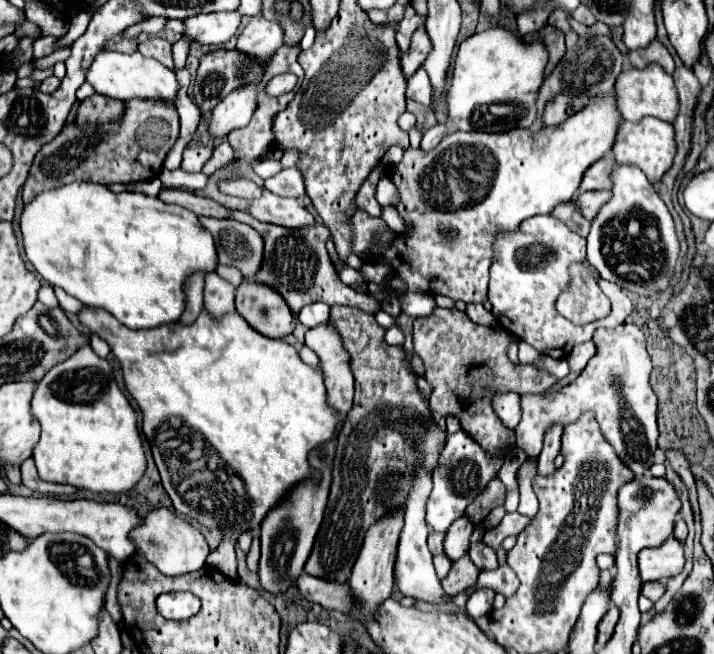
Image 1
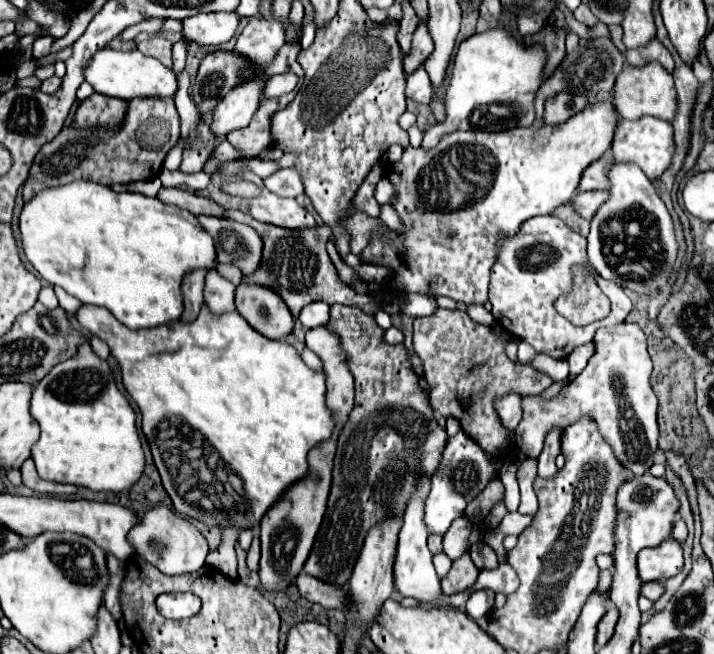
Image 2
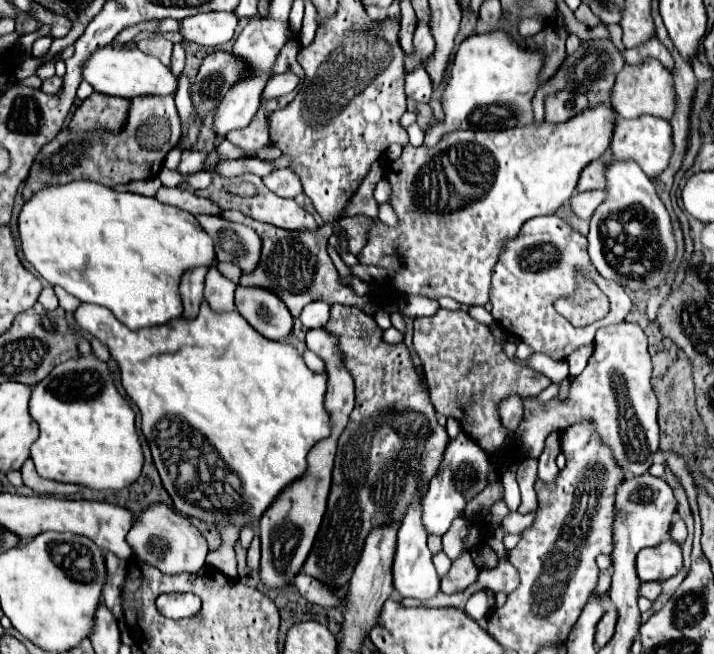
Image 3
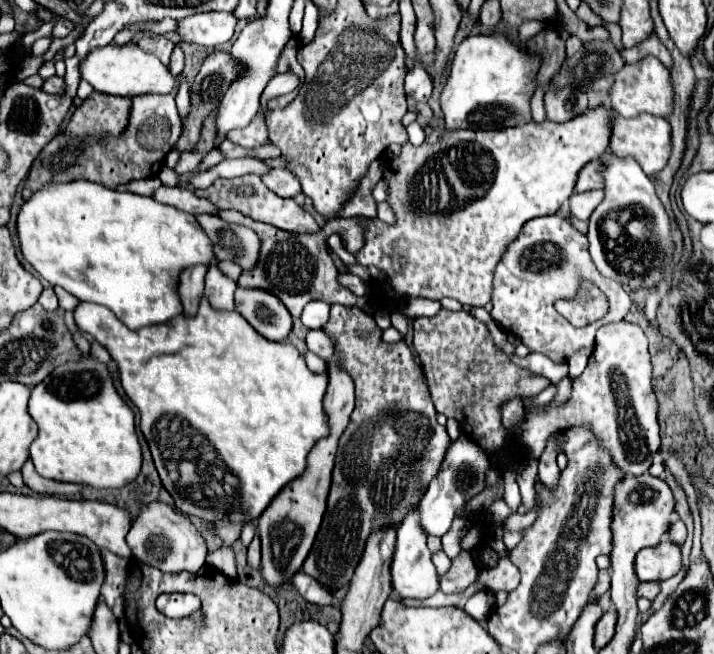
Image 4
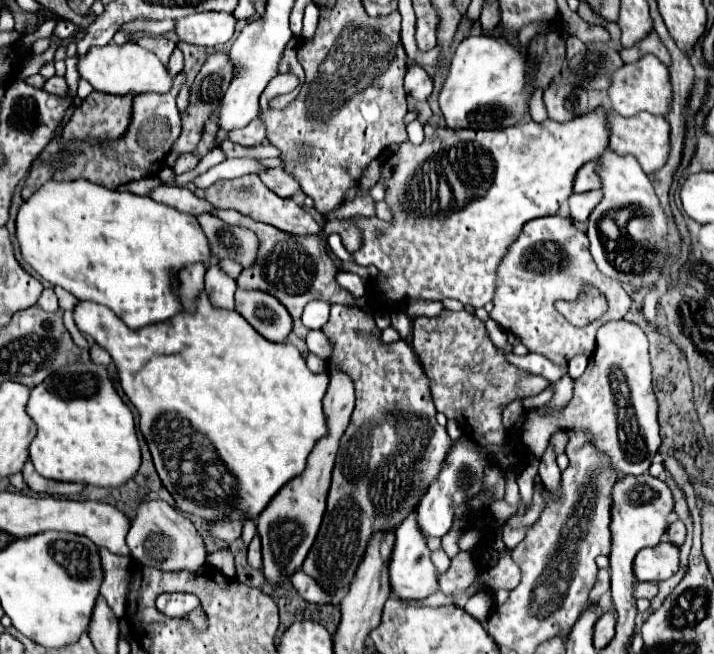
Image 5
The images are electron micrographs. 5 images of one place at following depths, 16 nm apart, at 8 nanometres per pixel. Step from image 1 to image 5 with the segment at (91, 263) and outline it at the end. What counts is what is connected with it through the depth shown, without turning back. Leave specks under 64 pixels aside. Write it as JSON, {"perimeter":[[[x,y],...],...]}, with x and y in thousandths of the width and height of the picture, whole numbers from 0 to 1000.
{"perimeter":[[[70,275],[67,281],[62,281],[56,291],[48,294],[48,300],[42,306],[36,306],[22,330],[22,364],[25,364],[25,376],[31,385],[31,394],[62,425],[67,428],[73,437],[87,437],[90,443],[95,443],[98,450],[104,450],[109,459],[123,459],[123,462],[134,462],[143,468],[151,468],[179,502],[193,505],[218,492],[232,492],[241,483],[246,483],[255,474],[255,465],[249,459],[249,453],[244,450],[244,425],[249,422],[249,416],[263,407],[263,404],[275,404],[275,401],[291,401],[297,394],[297,382],[291,373],[289,358],[283,355],[275,330],[252,324],[246,318],[230,315],[207,300],[193,300],[193,297],[182,297],[182,294],[165,294],[165,291],[151,291],[140,281],[123,278],[123,275],[104,275],[104,278],[76,278]]]}

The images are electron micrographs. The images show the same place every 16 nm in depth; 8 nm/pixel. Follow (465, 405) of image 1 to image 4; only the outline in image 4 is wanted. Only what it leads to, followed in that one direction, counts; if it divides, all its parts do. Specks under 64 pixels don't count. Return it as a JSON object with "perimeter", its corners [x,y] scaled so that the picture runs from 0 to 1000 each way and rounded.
{"perimeter":[[[616,474],[605,486],[580,489],[580,535],[591,550],[602,606],[613,633],[641,642],[647,661],[675,688],[703,688],[717,676],[717,664],[703,651],[700,618],[709,609],[754,606],[770,590],[770,581],[734,563],[723,563],[711,544],[692,526],[681,495],[655,477]]]}

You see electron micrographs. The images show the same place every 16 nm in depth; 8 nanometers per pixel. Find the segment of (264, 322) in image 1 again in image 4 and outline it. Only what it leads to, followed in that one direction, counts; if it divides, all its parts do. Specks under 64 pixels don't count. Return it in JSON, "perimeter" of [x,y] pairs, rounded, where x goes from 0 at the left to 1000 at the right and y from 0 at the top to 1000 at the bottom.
{"perimeter":[[[359,440],[331,443],[331,474],[347,489],[347,495],[370,517],[395,523],[409,508],[409,483],[387,453],[364,446]]]}

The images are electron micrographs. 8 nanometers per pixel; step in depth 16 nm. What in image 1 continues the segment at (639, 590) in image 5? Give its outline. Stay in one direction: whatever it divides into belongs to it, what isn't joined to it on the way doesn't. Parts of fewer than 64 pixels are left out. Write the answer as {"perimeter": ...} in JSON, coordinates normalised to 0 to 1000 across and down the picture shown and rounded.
{"perimeter":[[[902,890],[902,893],[899,893],[899,908],[902,908],[905,914],[910,914],[913,920],[924,917],[930,905],[933,905],[930,890]]]}

